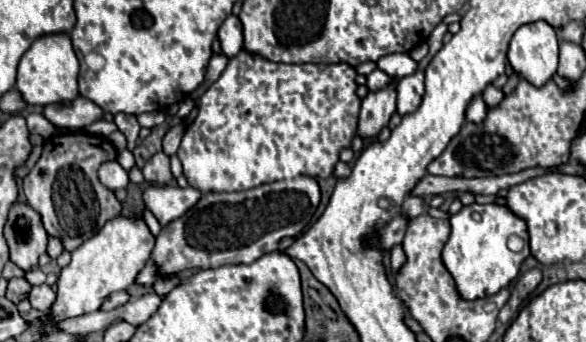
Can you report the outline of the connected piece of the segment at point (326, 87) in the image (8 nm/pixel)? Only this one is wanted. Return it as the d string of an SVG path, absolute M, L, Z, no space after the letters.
M241 51L199 101L199 113L187 127L177 151L189 185L201 191L245 191L263 183L293 179L297 175L327 179L339 161L339 151L351 145L357 129L361 99L355 89L357 73L345 63L337 65L285 65L269 63Z

